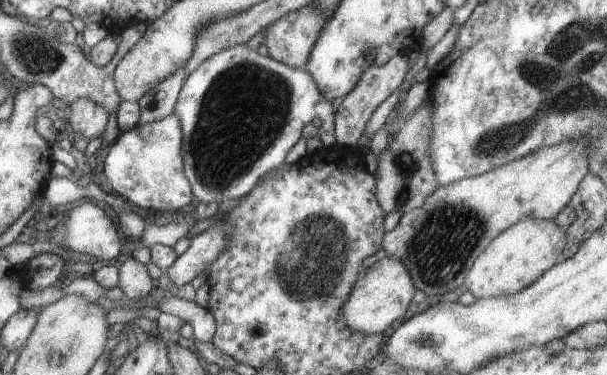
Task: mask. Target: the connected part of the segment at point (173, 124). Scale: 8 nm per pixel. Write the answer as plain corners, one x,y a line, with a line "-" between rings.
175,112
159,122
149,124
138,123
135,128
127,132
120,132
106,155
102,173
106,176
109,189
112,193
122,197
122,200
129,201
136,207
151,212
168,212
171,214
182,213
196,204
190,182
184,173
183,159
181,156
181,143
184,135
181,132
180,120

